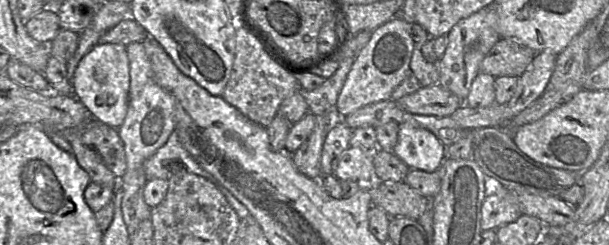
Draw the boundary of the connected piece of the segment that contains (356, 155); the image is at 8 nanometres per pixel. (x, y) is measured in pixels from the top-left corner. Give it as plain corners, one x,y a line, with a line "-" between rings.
349,147
341,155
334,176
339,180
358,181
363,187
376,184
373,151

